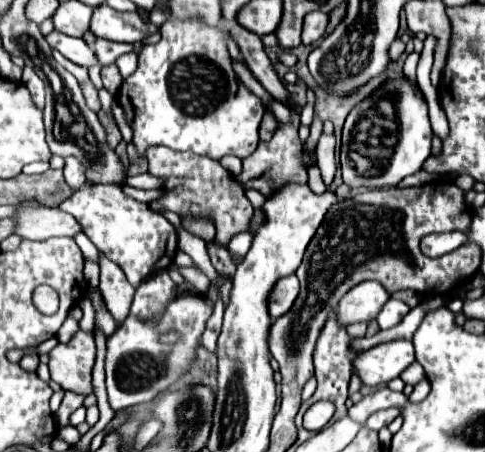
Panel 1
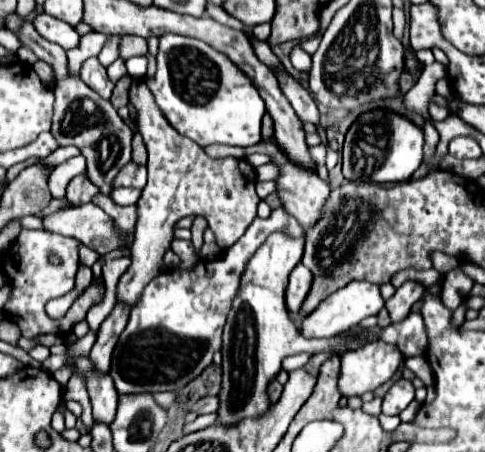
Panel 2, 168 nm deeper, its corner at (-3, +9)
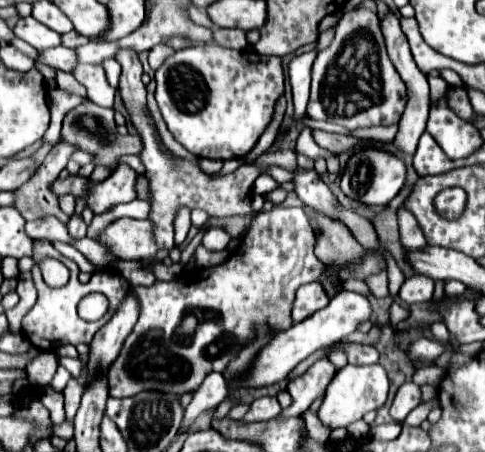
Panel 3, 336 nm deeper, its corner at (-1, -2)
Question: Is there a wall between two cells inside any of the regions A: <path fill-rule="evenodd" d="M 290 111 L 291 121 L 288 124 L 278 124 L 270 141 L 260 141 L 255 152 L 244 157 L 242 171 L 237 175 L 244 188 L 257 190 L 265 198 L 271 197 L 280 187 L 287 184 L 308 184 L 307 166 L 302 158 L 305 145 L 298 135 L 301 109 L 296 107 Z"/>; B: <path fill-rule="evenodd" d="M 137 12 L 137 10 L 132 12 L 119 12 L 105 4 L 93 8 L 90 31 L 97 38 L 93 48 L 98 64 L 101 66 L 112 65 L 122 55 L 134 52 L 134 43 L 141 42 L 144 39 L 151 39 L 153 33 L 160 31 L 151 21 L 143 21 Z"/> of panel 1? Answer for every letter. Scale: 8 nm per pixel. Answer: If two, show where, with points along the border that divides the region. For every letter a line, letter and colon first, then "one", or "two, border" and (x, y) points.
A: one
B: two, border (97, 38), (107, 38), (116, 42), (132, 44)

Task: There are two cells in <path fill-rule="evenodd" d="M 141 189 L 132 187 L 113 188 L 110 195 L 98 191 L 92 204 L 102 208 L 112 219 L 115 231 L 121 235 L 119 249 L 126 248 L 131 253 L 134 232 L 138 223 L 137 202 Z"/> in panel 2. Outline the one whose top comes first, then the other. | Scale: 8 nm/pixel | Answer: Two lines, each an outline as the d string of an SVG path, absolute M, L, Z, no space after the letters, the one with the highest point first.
M132 187L113 188L109 196L112 196L114 202L120 206L137 205L141 196L141 189Z
M98 191L92 199L92 204L102 208L112 219L115 231L121 235L119 249L126 248L131 253L134 243L134 232L138 223L137 205L120 206L114 202L112 196Z

